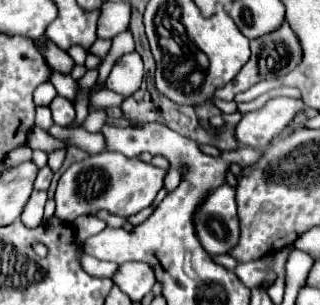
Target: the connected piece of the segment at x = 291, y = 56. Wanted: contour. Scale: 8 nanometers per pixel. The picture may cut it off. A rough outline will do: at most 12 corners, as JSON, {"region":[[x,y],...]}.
{"region":[[285,20],[251,42],[249,62],[215,96],[233,100],[261,80],[301,64],[301,44]]}

